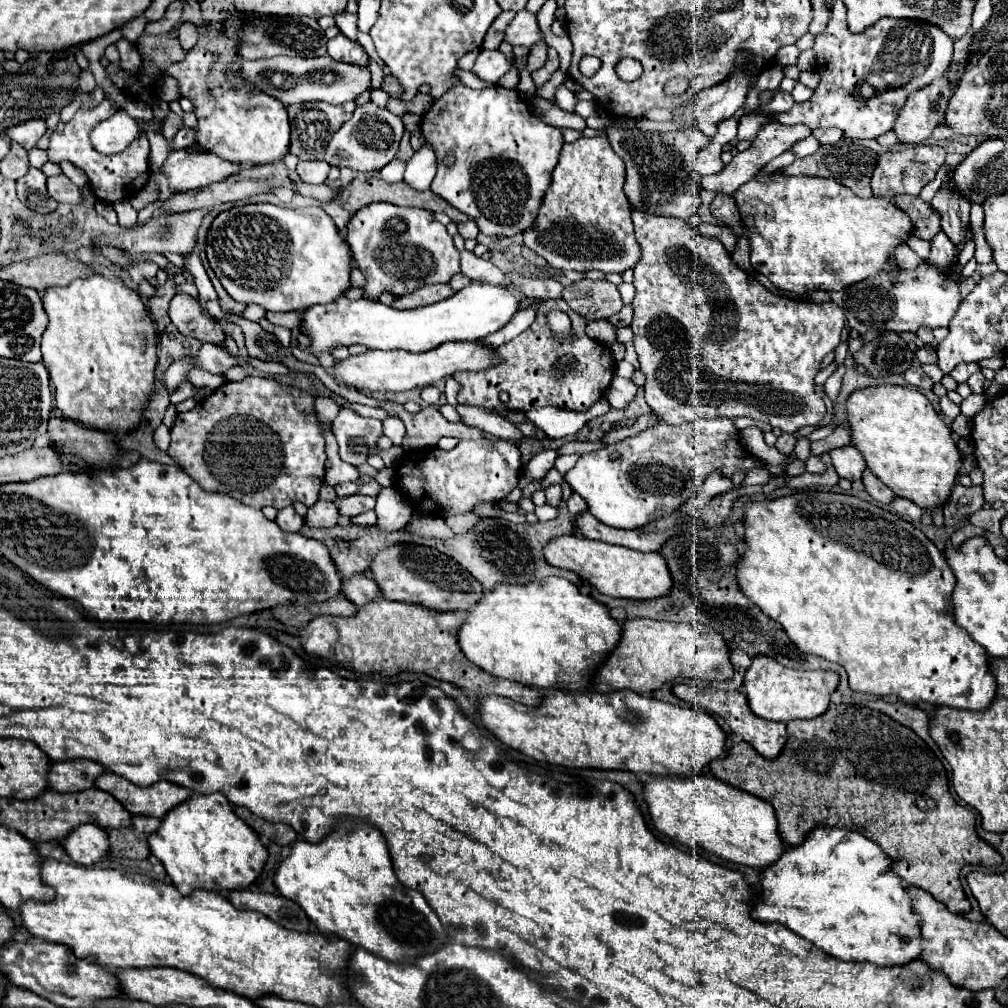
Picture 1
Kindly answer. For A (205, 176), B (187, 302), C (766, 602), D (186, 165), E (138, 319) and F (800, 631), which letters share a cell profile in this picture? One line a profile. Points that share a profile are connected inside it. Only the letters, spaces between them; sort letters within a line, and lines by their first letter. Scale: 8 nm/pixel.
A D
B
C F
E

